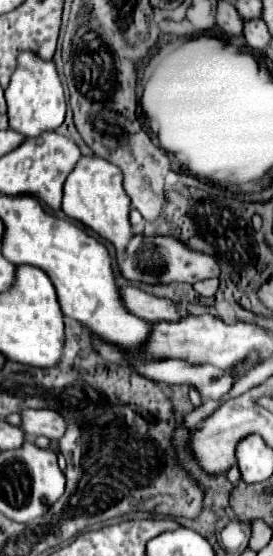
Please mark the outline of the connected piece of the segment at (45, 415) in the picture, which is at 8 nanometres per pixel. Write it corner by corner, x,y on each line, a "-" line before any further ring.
23,410
23,432
29,440
35,436
47,436
59,440
65,434
65,418
55,410

